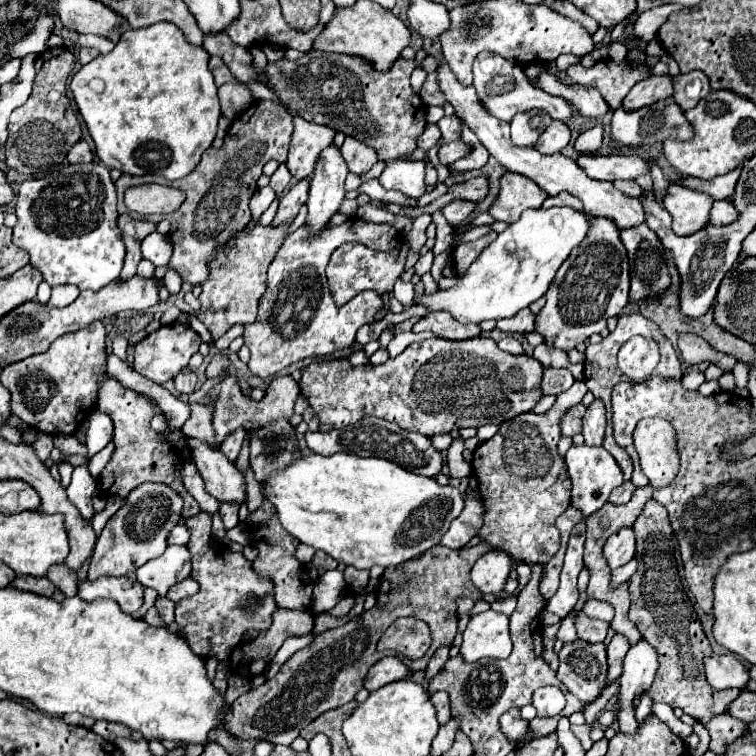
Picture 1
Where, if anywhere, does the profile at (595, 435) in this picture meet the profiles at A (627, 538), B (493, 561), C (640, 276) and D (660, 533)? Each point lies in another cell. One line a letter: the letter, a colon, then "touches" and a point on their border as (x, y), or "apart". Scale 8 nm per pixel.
A: apart
B: apart
C: apart
D: apart

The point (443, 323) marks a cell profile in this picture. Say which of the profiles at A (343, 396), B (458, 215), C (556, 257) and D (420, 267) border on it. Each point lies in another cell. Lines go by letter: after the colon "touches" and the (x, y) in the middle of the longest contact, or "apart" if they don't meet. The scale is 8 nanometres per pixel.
A: touches (456, 340)
B: apart
C: touches (454, 317)
D: apart

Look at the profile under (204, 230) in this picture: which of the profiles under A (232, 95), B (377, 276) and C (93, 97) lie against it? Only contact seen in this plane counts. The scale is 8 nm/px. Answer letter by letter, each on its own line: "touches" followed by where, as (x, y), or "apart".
A: touches (244, 111)
B: apart
C: touches (165, 176)

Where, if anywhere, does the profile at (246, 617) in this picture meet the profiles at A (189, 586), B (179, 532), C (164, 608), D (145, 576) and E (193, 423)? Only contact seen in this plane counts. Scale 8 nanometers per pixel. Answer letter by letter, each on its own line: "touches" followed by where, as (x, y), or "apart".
A: touches (193, 594)
B: touches (189, 534)
C: touches (174, 614)
D: touches (190, 559)
E: apart

